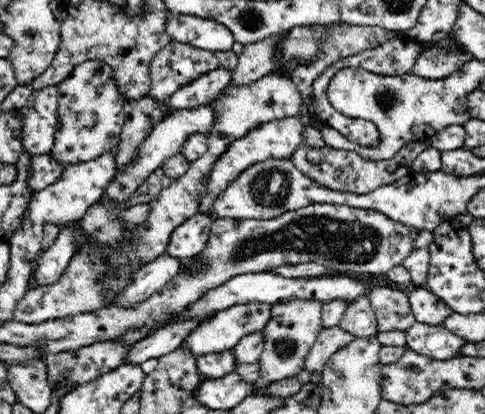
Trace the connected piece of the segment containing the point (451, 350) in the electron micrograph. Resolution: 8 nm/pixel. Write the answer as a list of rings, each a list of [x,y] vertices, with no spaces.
[[[416,322],[406,331],[407,348],[434,360],[447,360],[461,357],[461,348],[467,344],[465,339],[453,335],[447,328],[439,325]]]

